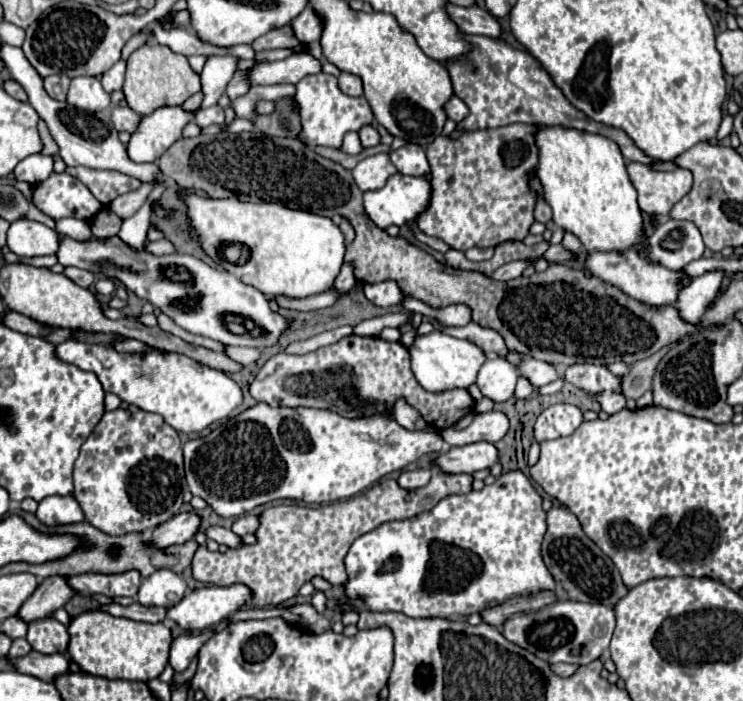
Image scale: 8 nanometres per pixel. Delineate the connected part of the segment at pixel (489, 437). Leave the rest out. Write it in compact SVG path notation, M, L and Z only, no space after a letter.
M488 411L474 417L466 429L448 427L442 431L442 439L448 445L468 445L476 441L500 441L508 431L508 417L500 411Z

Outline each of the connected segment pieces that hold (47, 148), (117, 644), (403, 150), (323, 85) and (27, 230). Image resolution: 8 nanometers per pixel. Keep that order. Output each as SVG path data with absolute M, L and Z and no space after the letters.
M44 121L38 123L38 131L40 131L40 137L42 137L42 143L44 143L44 155L56 155L58 153L58 147L56 147L56 141L50 137L48 133L48 127Z
M86 611L68 625L70 645L68 655L82 671L106 679L150 681L156 679L168 665L172 633L164 623L140 623L124 617L112 617L102 611Z
M404 145L398 151L390 153L390 159L398 173L402 175L426 175L430 177L430 167L424 155L422 147L416 145Z
M328 73L308 75L296 85L296 101L300 105L300 141L308 147L340 147L344 133L350 129L360 129L368 123L374 123L372 109L364 97L344 95L338 87L338 79Z
M20 219L14 221L6 233L8 249L20 257L54 255L58 251L58 235L54 229L38 223Z

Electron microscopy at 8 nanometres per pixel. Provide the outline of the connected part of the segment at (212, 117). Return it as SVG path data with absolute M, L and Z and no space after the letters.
M214 105L214 107L206 107L206 109L200 109L196 113L196 119L194 119L200 127L208 127L208 125L222 125L224 123L224 109L220 105Z

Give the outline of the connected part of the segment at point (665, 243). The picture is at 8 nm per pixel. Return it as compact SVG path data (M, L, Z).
M666 219L644 243L644 257L670 269L682 269L704 253L700 231L690 221Z

